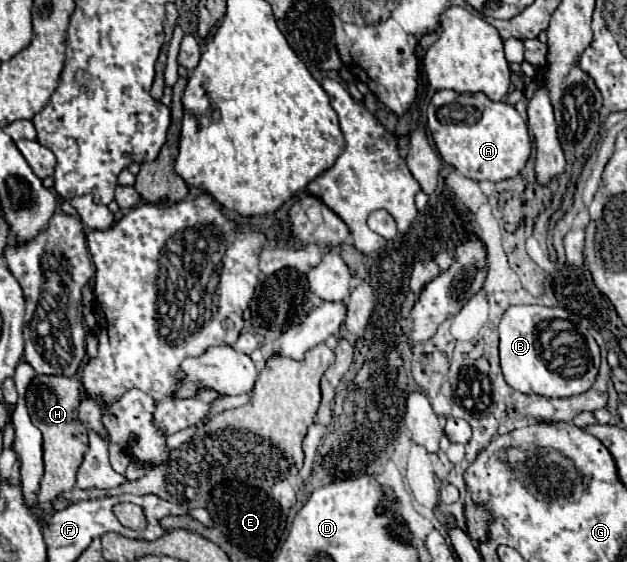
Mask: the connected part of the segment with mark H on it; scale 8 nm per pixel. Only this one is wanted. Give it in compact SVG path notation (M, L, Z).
M34 376L26 390L26 408L32 424L42 432L44 450L44 476L36 492L38 502L50 502L60 492L72 490L76 484L76 470L86 452L86 428L78 420L80 406L80 380L66 376Z

